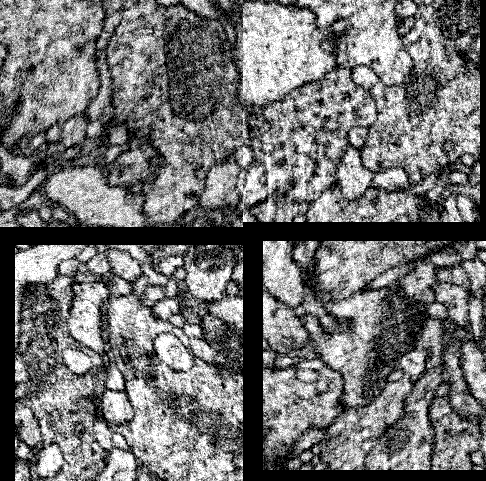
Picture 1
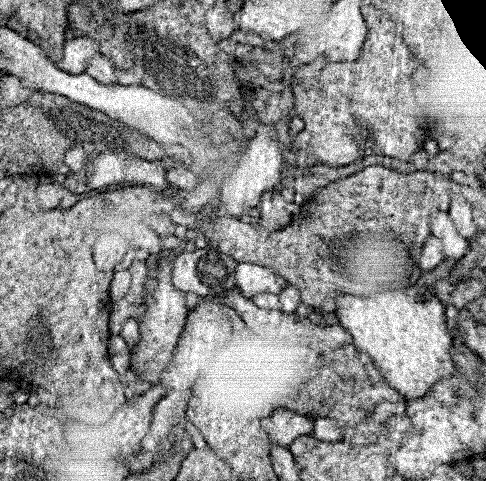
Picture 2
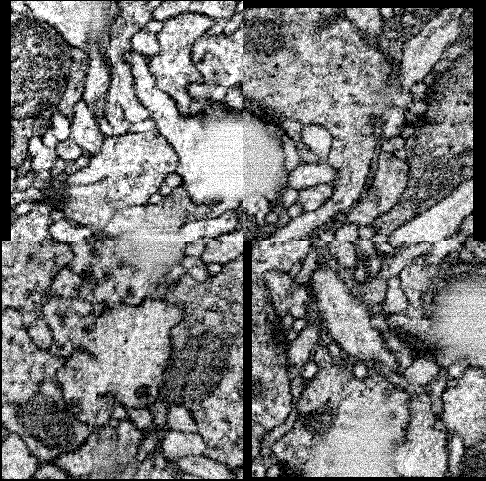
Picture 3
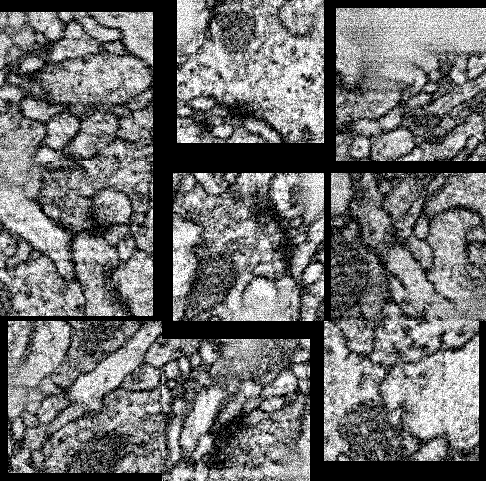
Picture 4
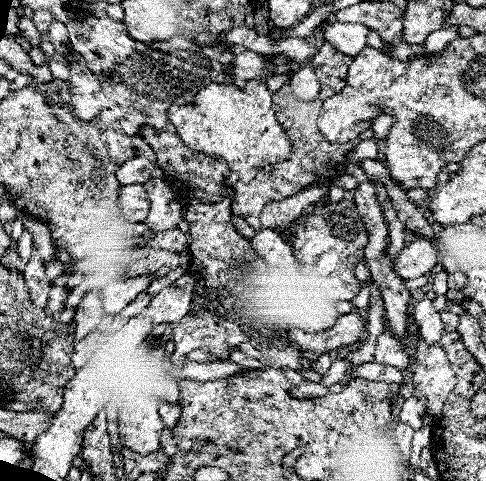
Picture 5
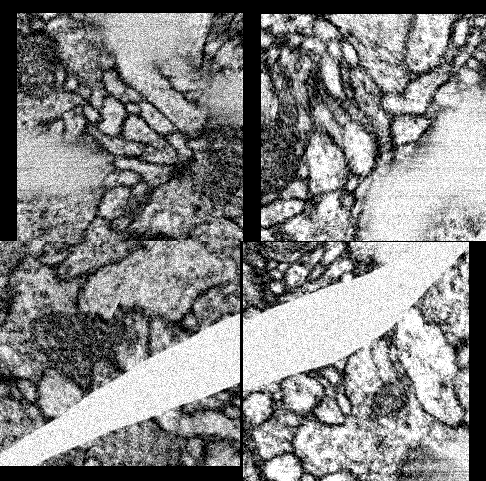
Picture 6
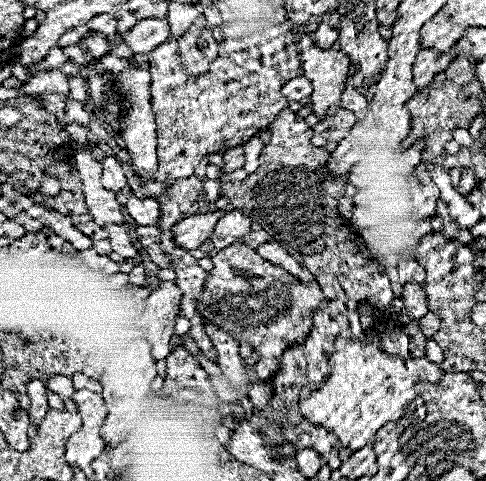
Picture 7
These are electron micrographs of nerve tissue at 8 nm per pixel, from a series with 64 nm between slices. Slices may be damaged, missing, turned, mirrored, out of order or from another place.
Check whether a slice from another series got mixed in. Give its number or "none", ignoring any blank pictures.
none

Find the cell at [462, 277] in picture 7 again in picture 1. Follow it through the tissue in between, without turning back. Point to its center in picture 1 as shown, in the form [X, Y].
[445, 97]

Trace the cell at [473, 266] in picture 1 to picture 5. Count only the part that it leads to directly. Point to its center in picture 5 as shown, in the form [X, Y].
[37, 279]

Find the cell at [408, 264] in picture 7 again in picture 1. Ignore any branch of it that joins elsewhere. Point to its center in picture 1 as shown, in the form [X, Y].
[395, 178]

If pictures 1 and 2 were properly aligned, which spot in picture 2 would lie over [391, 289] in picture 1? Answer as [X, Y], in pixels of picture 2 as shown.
[191, 454]

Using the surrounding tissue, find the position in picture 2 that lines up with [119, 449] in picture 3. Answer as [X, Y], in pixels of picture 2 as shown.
[483, 294]

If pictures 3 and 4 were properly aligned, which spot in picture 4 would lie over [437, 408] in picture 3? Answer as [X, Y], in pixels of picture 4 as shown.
[109, 288]

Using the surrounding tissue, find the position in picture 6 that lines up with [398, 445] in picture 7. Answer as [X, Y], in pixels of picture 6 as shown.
[123, 331]

